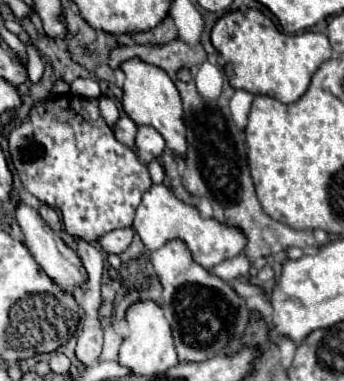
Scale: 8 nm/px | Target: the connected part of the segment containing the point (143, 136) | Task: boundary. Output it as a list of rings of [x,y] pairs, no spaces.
[[[139,127],[137,131],[137,157],[143,163],[151,163],[165,151],[165,139],[153,127]]]

